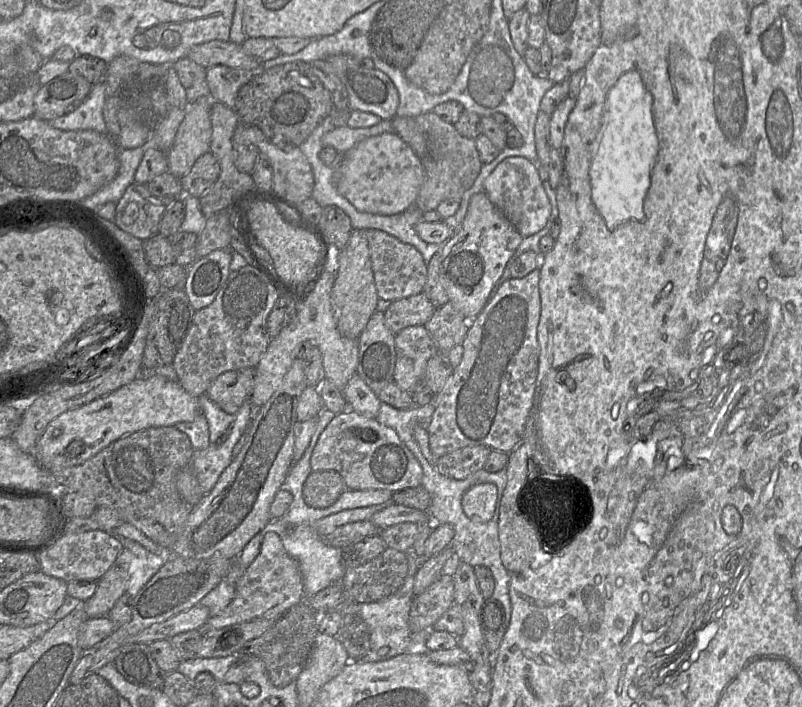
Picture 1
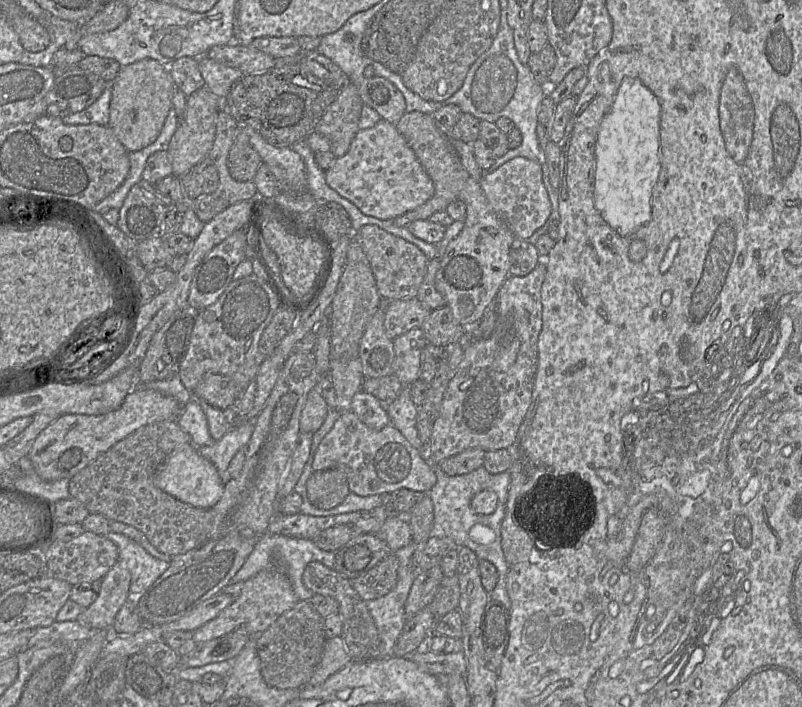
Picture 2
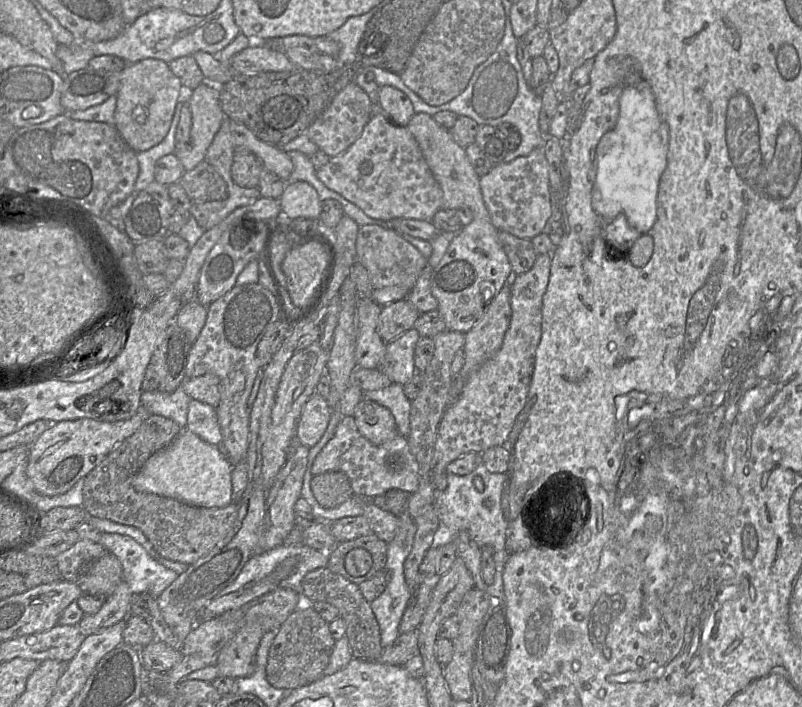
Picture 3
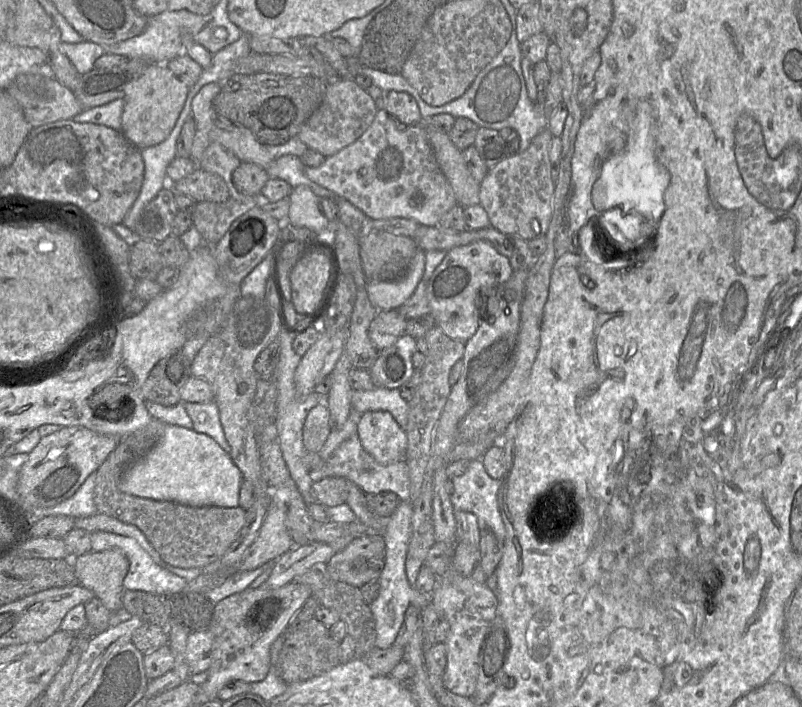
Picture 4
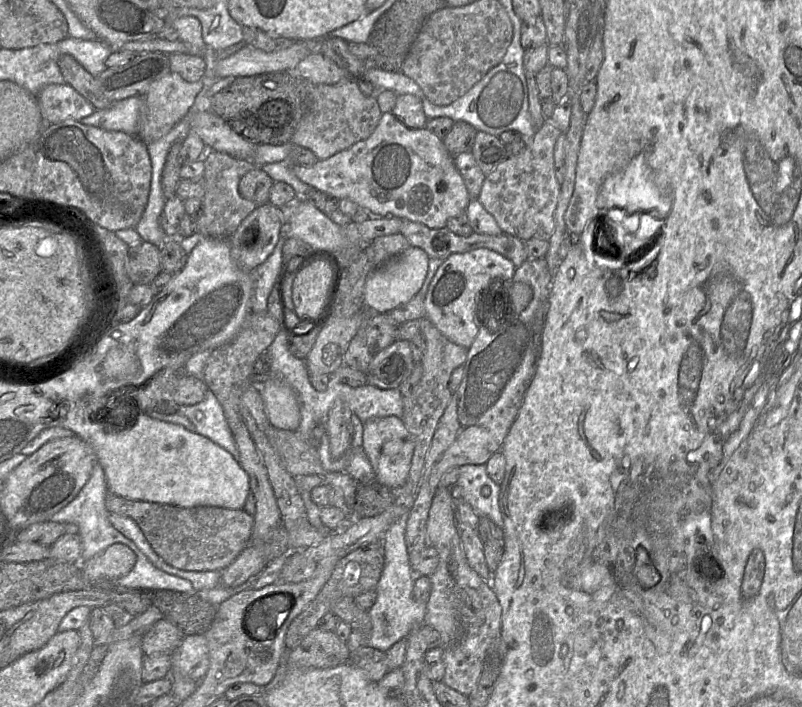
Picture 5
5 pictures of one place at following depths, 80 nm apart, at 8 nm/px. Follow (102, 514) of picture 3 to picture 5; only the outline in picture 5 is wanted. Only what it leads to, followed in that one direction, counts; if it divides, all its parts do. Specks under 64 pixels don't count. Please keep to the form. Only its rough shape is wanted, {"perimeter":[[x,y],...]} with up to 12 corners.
{"perimeter":[[110,491],[156,554],[222,571],[250,544],[243,509],[182,508]]}

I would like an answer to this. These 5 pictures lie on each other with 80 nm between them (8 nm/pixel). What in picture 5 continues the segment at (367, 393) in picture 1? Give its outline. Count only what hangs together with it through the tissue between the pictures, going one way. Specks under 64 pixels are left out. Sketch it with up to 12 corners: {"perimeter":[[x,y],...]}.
{"perimeter":[[402,418],[363,424],[363,449],[391,490],[408,481],[414,440]]}

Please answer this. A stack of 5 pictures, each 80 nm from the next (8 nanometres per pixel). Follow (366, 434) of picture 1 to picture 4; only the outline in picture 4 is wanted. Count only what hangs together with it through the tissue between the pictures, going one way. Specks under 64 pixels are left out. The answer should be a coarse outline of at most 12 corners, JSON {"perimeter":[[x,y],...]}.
{"perimeter":[[357,433],[343,441],[312,484],[329,476],[352,481],[365,494],[410,495],[405,459],[382,465]]}

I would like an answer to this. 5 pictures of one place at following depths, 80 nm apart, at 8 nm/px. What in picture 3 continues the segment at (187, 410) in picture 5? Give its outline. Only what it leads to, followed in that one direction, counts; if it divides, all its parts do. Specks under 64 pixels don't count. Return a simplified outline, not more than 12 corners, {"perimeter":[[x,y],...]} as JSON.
{"perimeter":[[195,399],[186,430],[212,445],[223,440],[216,408]]}

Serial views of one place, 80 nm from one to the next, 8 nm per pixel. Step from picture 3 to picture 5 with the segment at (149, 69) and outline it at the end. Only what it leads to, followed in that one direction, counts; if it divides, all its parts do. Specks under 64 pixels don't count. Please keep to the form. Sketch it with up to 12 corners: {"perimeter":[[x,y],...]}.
{"perimeter":[[172,71],[143,95],[136,136],[152,143],[189,112],[203,86]]}

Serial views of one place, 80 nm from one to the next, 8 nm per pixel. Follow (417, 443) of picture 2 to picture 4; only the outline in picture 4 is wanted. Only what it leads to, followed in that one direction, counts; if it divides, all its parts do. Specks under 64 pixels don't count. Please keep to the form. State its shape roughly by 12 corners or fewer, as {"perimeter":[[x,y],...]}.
{"perimeter":[[397,388],[353,390],[358,414],[387,411],[404,430],[408,402]]}

